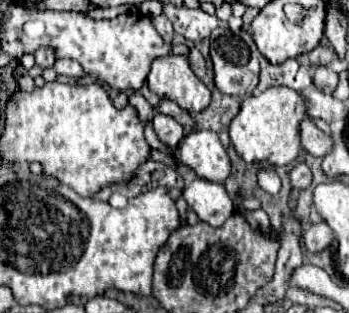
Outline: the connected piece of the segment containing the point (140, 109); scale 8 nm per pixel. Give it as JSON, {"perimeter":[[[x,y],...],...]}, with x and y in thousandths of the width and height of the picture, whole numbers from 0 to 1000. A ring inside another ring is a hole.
{"perimeter":[[[381,300],[381,307],[370,313],[370,332],[387,345],[387,358],[393,358],[393,371],[398,371],[398,383],[404,383],[410,396],[427,390],[427,383],[438,383],[444,351],[438,351],[438,339],[433,339],[404,300]]]}

